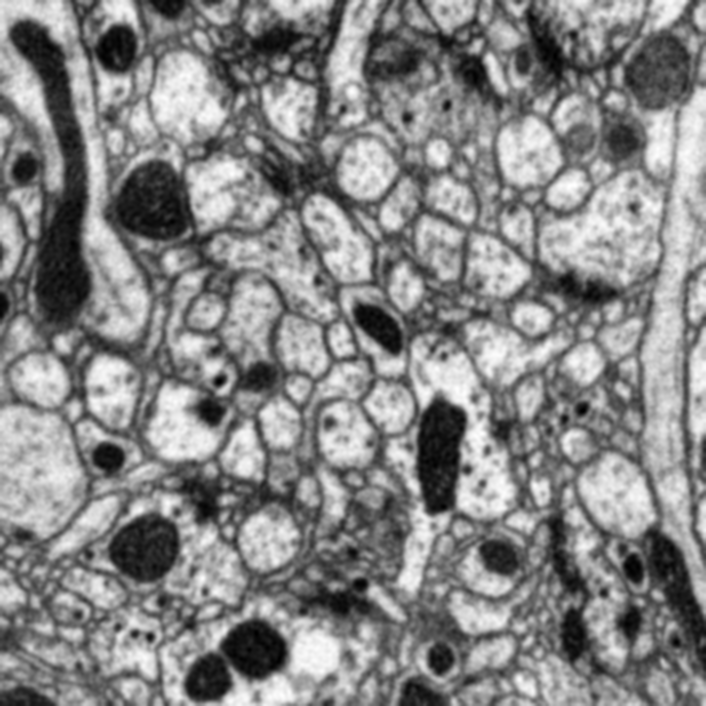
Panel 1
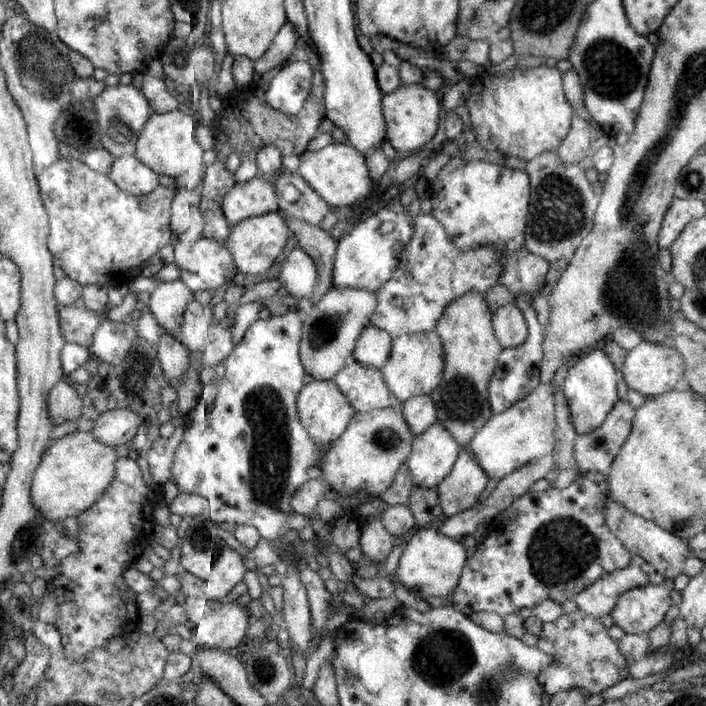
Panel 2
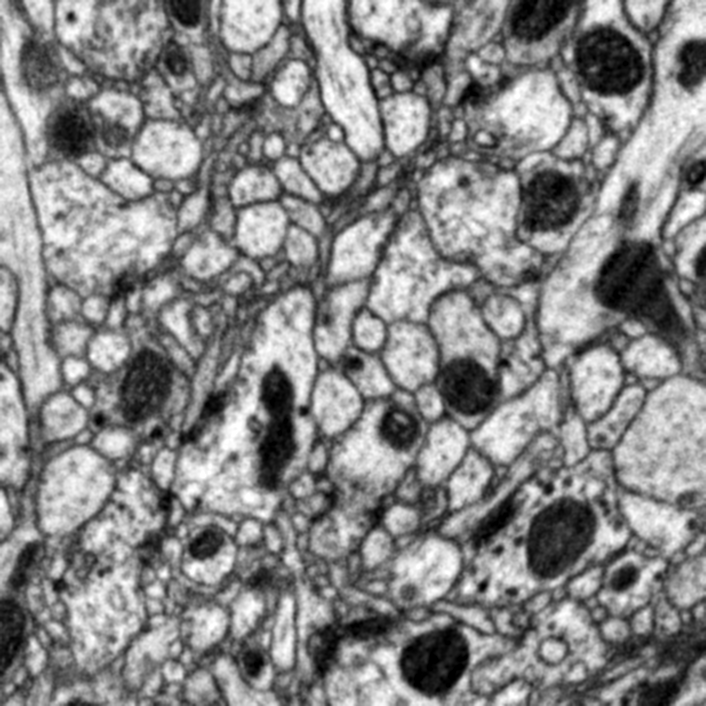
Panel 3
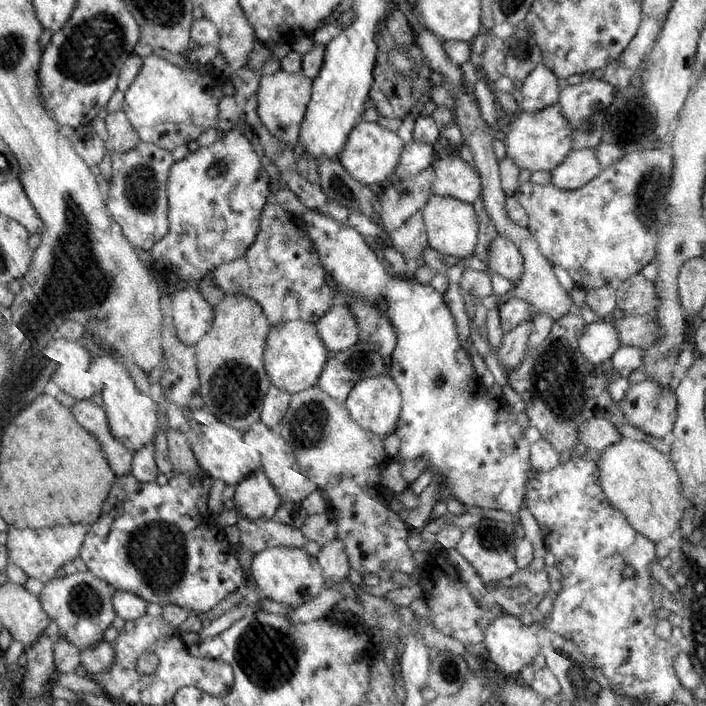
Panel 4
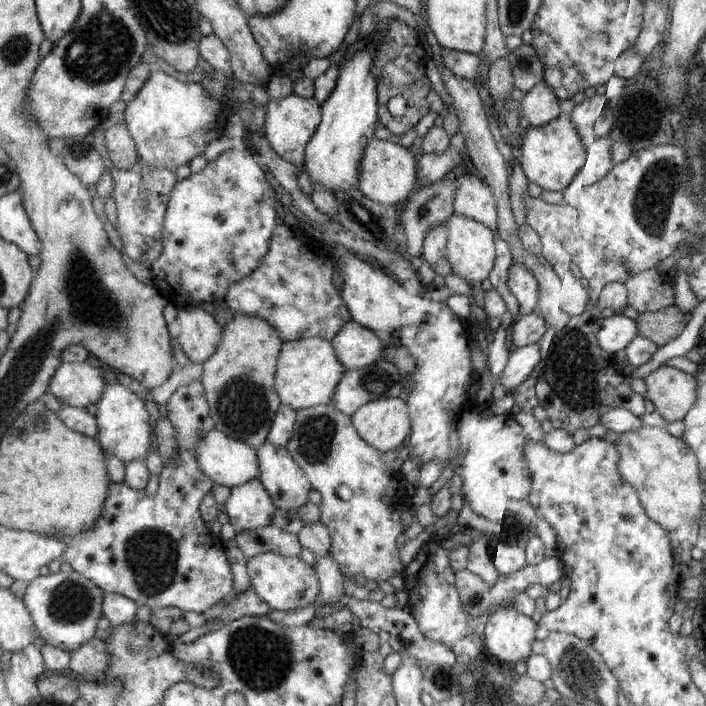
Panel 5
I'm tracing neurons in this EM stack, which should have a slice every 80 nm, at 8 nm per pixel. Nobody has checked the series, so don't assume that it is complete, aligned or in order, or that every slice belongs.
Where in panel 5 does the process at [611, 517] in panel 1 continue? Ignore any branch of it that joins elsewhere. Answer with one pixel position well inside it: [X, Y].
[667, 476]

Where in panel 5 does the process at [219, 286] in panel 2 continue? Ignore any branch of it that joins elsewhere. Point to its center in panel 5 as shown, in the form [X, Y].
[522, 282]

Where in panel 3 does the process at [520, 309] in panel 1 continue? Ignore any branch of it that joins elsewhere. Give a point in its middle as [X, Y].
[175, 317]

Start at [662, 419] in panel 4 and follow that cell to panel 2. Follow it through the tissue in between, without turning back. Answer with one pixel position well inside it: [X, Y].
[64, 403]

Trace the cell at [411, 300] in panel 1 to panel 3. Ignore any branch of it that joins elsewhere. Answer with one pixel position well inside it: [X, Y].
[299, 248]

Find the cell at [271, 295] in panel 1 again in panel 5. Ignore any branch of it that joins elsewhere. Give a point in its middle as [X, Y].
[240, 382]

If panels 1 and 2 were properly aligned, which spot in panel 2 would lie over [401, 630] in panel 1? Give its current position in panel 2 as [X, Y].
[300, 645]

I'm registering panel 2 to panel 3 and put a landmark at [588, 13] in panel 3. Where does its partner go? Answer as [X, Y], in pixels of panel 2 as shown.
[589, 18]

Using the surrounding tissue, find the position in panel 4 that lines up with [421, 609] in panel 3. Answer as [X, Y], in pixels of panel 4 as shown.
[285, 603]

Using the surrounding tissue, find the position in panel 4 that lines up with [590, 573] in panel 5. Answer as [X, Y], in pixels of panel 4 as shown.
[580, 581]

